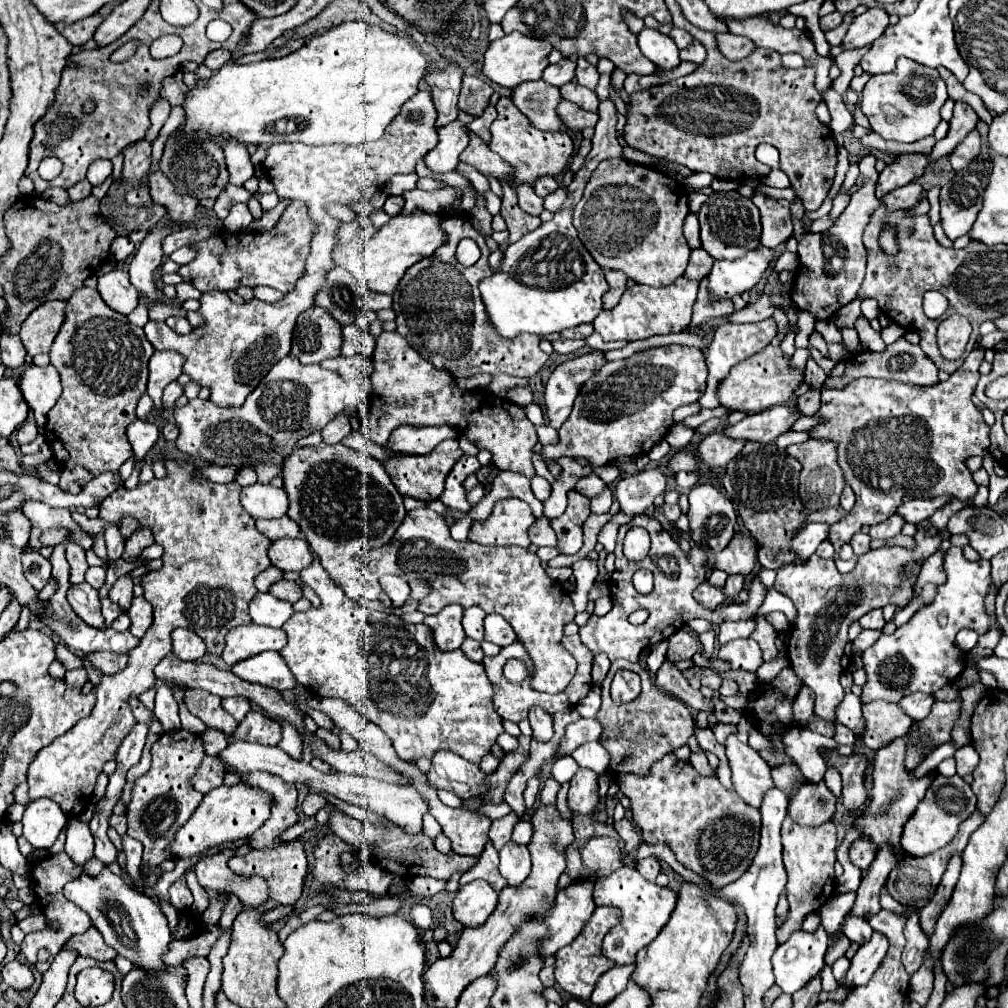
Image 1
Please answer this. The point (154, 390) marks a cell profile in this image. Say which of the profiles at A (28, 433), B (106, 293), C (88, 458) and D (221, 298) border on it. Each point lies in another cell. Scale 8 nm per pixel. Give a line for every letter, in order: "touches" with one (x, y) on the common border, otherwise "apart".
A: apart
B: apart
C: touches (148, 370)
D: touches (176, 351)

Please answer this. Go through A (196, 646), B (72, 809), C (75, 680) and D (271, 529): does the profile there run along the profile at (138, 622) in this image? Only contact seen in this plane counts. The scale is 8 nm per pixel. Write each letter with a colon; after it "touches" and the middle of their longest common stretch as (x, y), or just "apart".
A: apart
B: touches (152, 614)
C: apart
D: apart

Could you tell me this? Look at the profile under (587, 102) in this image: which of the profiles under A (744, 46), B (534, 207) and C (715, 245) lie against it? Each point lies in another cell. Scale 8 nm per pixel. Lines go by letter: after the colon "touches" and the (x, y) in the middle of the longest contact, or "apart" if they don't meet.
A: apart
B: apart
C: apart

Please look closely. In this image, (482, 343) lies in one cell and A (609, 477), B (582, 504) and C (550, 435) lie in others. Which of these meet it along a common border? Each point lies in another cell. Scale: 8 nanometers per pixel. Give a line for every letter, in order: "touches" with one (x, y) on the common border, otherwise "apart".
A: apart
B: apart
C: apart

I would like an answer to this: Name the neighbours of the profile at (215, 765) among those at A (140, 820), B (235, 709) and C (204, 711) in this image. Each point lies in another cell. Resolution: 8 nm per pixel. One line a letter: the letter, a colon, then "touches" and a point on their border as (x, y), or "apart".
A: touches (192, 774)
B: apart
C: apart

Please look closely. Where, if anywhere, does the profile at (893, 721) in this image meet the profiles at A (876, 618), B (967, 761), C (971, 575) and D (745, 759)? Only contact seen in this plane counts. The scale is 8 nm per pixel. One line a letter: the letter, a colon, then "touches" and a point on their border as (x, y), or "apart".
A: apart
B: apart
C: touches (880, 699)
D: apart

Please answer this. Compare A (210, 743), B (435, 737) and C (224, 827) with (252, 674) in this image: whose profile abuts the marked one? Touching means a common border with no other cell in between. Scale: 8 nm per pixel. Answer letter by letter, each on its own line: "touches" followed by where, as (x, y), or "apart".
A: apart
B: touches (289, 667)
C: apart

